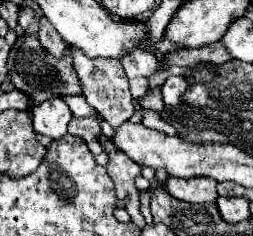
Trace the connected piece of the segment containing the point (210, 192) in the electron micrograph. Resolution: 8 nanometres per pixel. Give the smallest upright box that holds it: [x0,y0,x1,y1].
[166,177,218,205]

